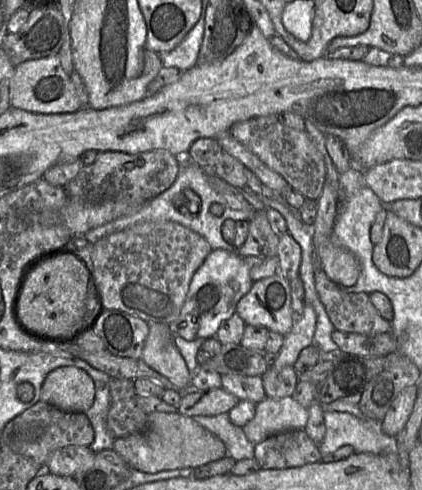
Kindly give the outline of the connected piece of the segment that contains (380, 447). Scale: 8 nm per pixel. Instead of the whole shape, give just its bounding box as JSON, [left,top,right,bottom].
[319,412,398,456]

